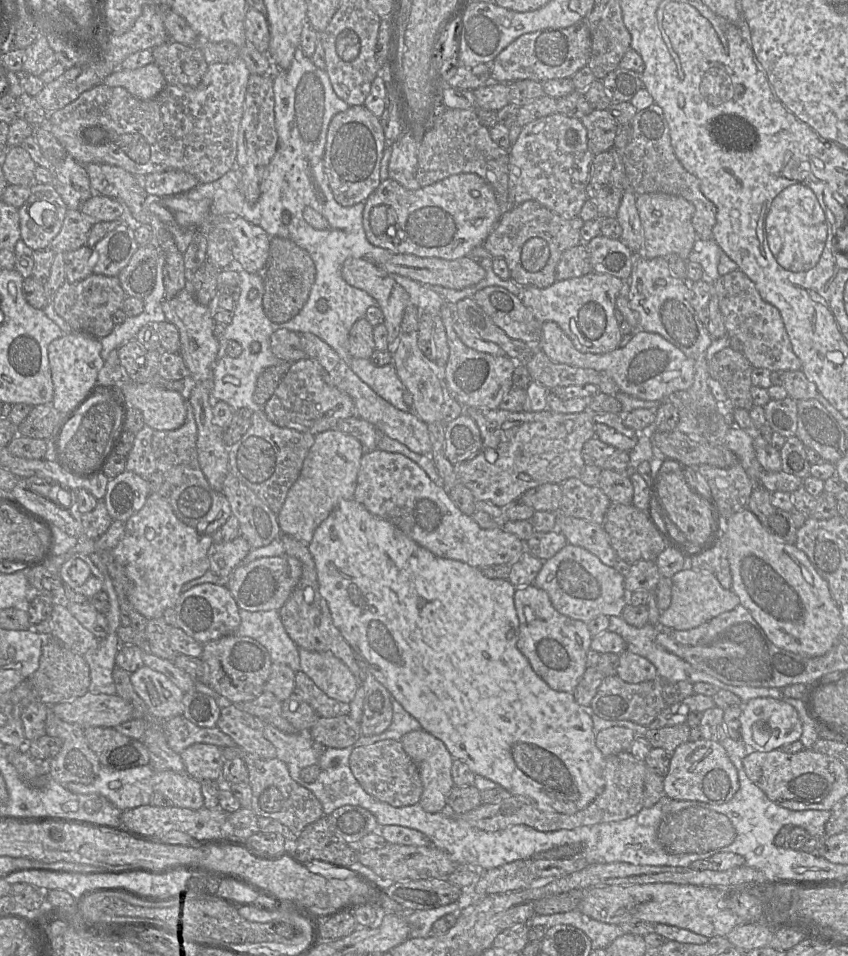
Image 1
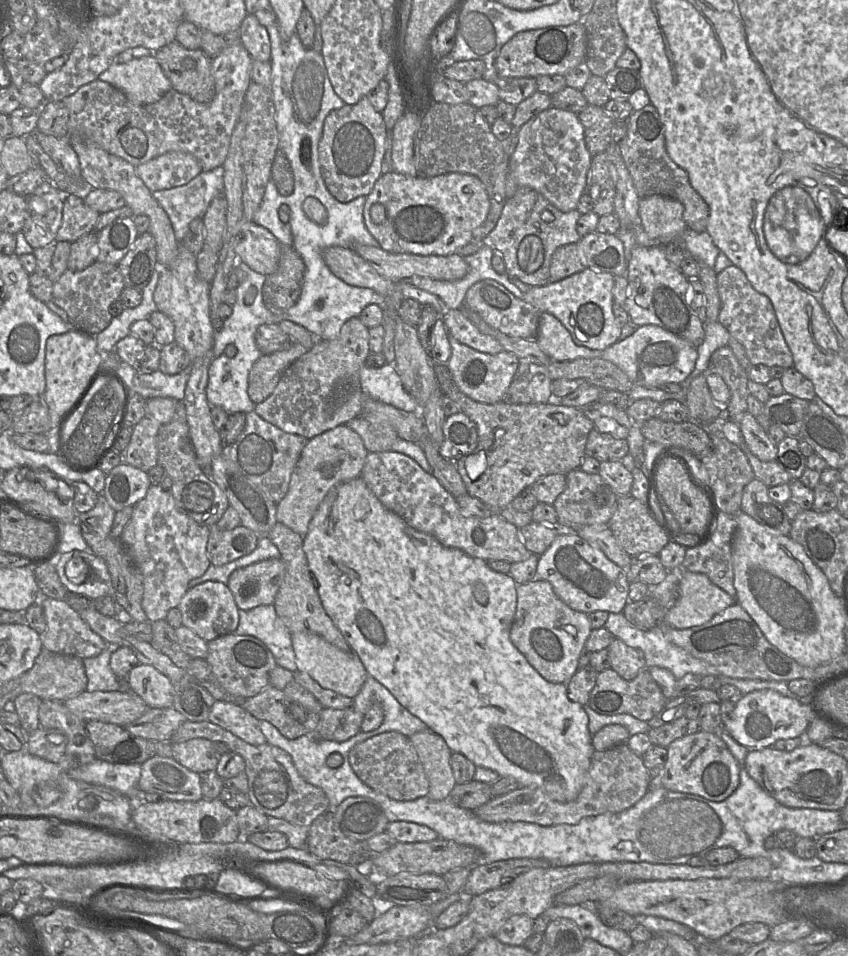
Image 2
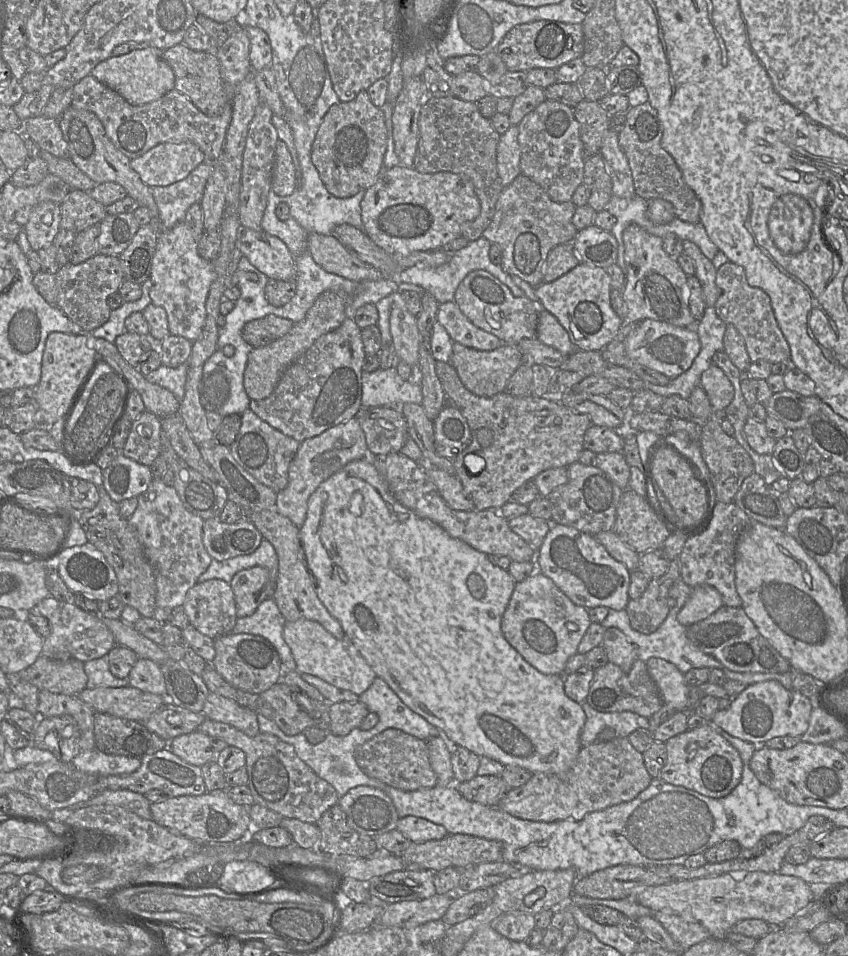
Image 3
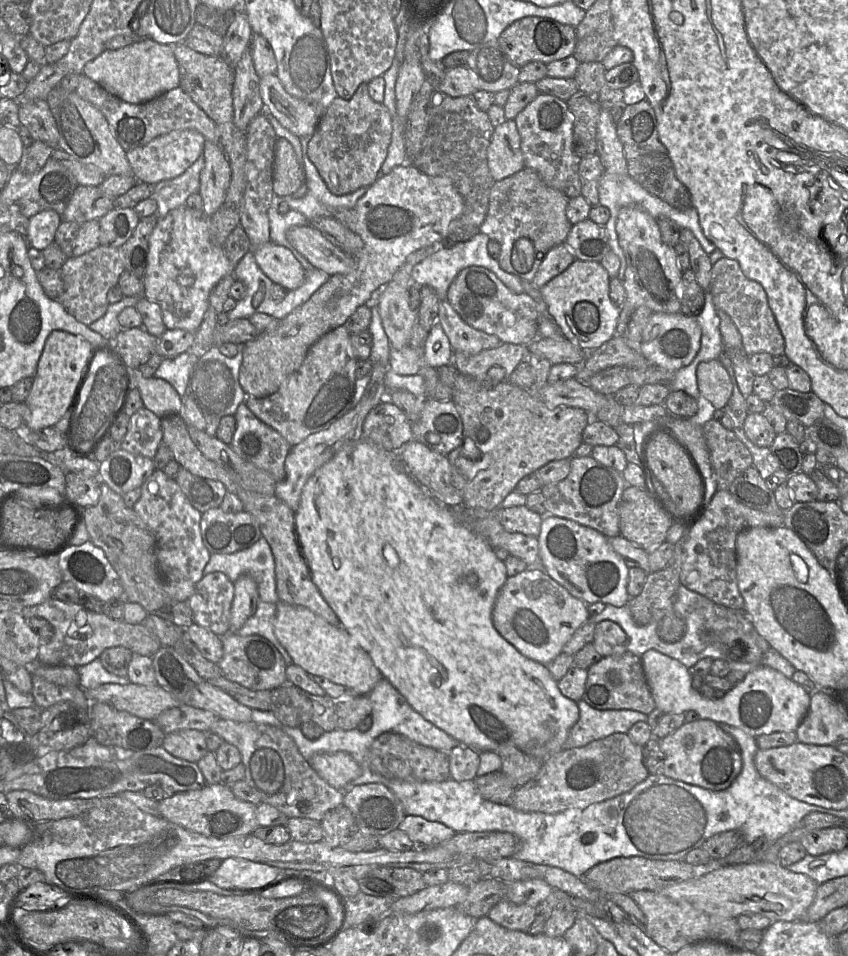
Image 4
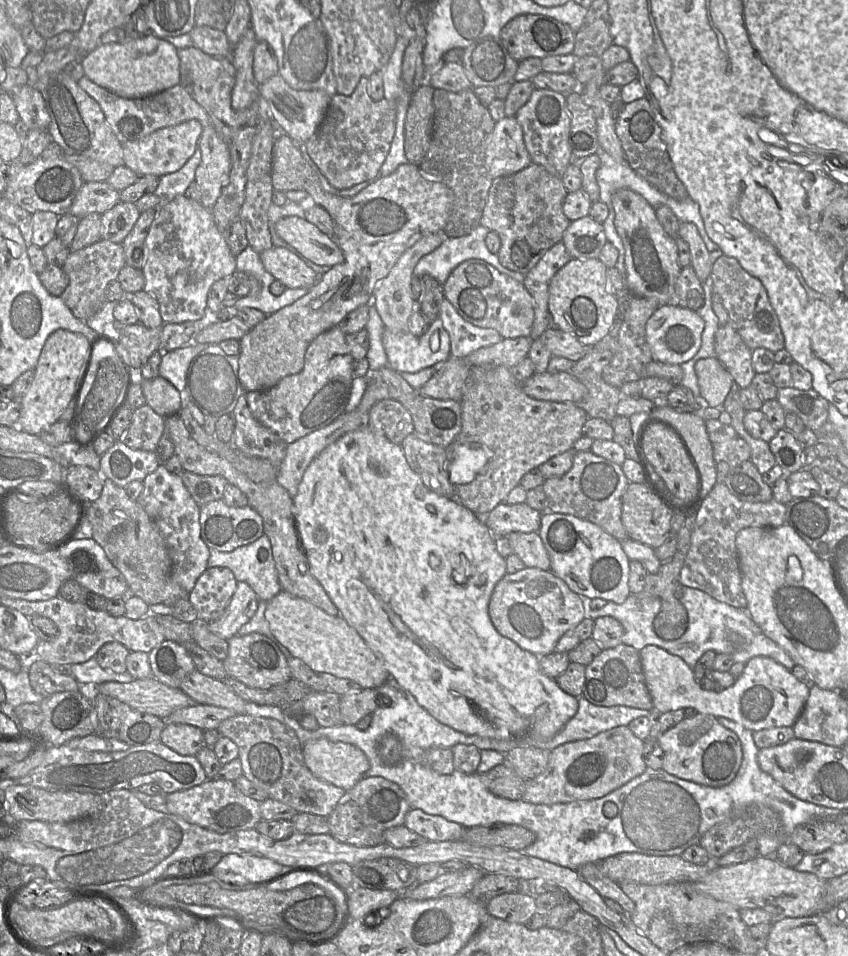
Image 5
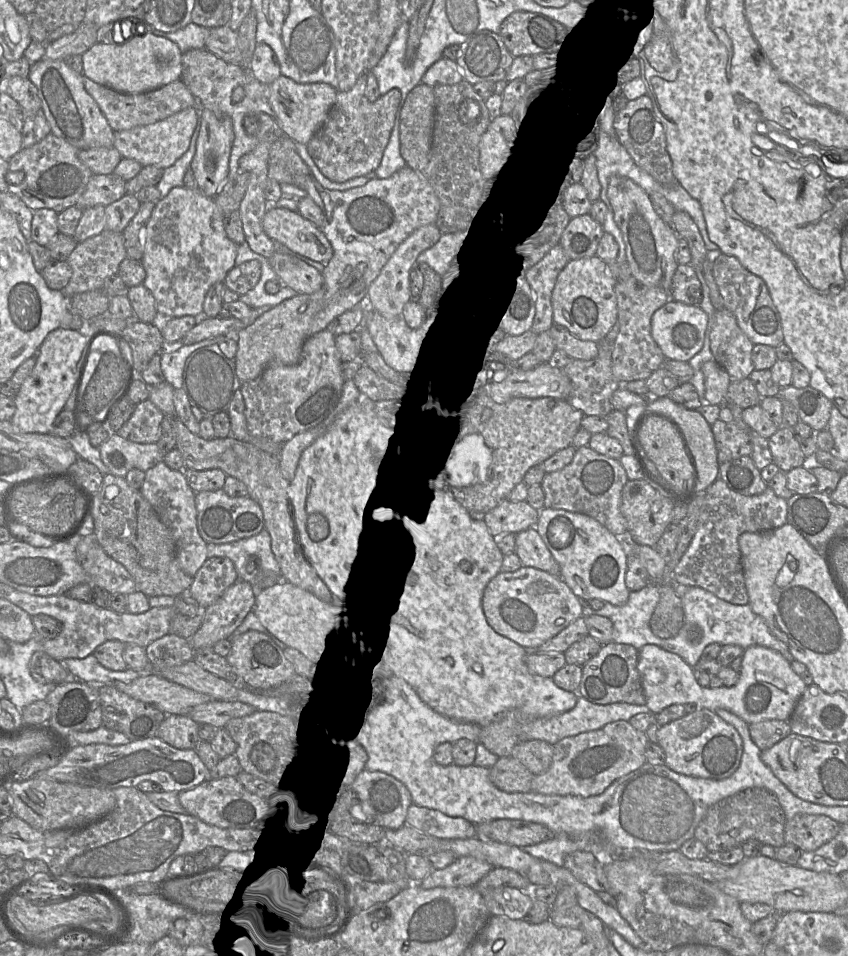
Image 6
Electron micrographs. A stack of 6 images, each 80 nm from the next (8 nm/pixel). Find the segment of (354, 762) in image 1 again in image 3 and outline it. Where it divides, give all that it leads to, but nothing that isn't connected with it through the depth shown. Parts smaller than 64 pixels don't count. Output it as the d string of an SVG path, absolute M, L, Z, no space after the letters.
M389 728L374 736L356 748L354 758L359 769L367 776L405 792L429 789L437 785L426 741L399 729Z

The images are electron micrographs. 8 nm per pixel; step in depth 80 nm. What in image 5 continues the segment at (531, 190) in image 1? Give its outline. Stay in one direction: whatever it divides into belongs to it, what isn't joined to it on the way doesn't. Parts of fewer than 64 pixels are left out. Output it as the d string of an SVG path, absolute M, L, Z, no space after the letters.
M534 89L528 102L519 109L516 120L523 132L523 140L533 164L538 164L550 174L561 178L567 167L574 162L569 143L570 113L567 109L565 95L550 89Z

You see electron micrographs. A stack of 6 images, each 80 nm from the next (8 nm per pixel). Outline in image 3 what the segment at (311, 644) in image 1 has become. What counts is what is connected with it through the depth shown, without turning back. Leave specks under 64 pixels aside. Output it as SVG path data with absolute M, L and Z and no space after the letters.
M276 509L251 513L249 519L275 548L278 557L273 599L287 622L300 619L320 623L329 633L338 639L346 638L340 622L334 618L319 599L315 590L315 580L306 565L306 558L299 536L299 528Z

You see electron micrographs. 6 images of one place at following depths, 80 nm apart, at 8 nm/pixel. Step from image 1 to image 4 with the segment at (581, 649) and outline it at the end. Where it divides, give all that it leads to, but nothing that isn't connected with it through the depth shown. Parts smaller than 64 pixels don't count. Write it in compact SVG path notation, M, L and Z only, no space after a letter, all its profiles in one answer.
M530 567L515 576L508 577L497 595L492 611L493 625L501 636L522 655L543 665L547 665L563 652L564 645L589 618L588 604L572 596L551 578L543 567Z

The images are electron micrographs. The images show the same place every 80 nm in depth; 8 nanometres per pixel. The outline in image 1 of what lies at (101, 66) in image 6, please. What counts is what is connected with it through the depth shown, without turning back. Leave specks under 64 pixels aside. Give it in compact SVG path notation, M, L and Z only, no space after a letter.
M153 62L138 69L118 69L105 78L110 87L123 87L139 100L157 96L167 85L159 67Z

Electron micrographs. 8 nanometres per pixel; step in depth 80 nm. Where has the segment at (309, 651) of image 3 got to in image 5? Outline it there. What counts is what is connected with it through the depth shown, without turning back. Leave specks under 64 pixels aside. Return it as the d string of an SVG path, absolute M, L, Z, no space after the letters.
M281 590L267 602L265 618L272 633L290 654L316 673L351 680L363 689L376 689L390 678L380 658L340 615L331 616L311 602Z

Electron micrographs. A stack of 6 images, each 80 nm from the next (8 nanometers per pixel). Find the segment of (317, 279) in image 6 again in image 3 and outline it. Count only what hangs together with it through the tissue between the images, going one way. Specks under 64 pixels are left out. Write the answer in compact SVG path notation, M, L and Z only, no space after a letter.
M241 228L236 247L249 262L269 279L296 279L296 257L286 244L265 232Z

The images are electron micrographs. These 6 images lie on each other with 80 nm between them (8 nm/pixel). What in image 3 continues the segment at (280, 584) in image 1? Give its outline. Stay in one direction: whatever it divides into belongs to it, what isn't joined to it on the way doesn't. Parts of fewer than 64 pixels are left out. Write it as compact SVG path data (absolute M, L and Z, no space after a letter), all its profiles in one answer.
M262 566L237 572L230 582L235 595L237 617L252 615L266 599L273 597L275 580Z

